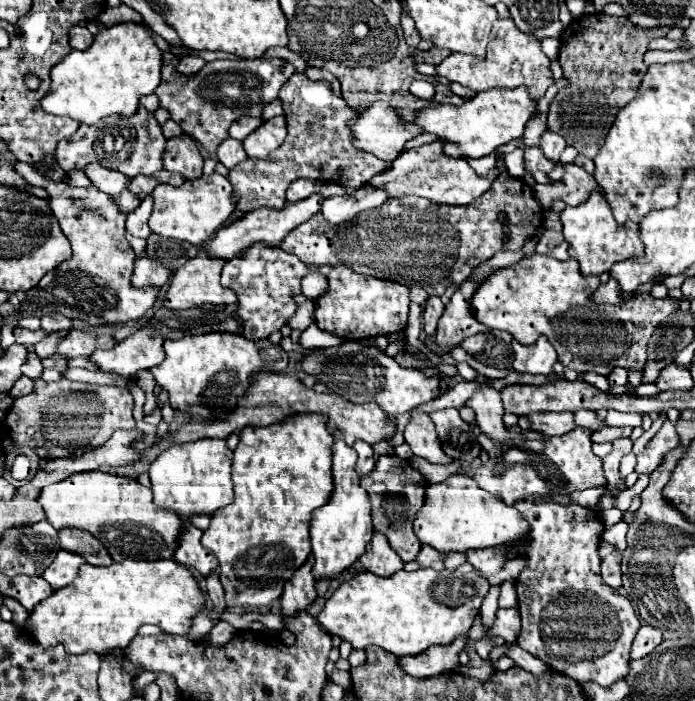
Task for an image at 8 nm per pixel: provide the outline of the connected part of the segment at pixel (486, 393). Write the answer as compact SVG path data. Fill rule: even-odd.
M478 375L476 377L478 383L482 383L476 393L468 399L468 407L474 409L476 413L476 425L478 429L488 435L490 439L494 441L508 441L512 439L512 431L508 431L502 423L502 415L504 415L504 409L502 409L502 399L500 399L500 391L496 391L494 387L486 385L488 379L484 375Z

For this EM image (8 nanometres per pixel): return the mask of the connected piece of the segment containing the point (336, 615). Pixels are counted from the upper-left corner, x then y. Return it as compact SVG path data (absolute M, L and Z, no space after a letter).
M402 569L386 579L362 571L336 589L318 615L318 621L330 635L340 635L354 649L376 645L398 657L418 655L434 645L450 645L456 637L466 635L488 591L490 583L478 571Z

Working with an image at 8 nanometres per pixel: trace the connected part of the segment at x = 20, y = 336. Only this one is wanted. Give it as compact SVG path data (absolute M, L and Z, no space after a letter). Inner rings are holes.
M16 327L14 329L14 337L16 337L16 343L22 343L26 347L34 347L38 341L42 341L48 333L44 329L36 329L36 331L30 331L30 329L20 329Z

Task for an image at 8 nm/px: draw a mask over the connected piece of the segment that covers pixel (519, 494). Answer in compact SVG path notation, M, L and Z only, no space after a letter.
M576 427L562 437L550 437L548 441L546 439L532 441L530 463L512 465L502 475L494 473L497 457L492 454L489 461L476 470L474 479L481 489L492 493L492 495L498 495L508 506L513 506L516 501L522 501L534 493L570 495L574 491L584 491L590 487L604 487L608 481L602 471L602 459L592 453L588 433L590 433L590 429Z

